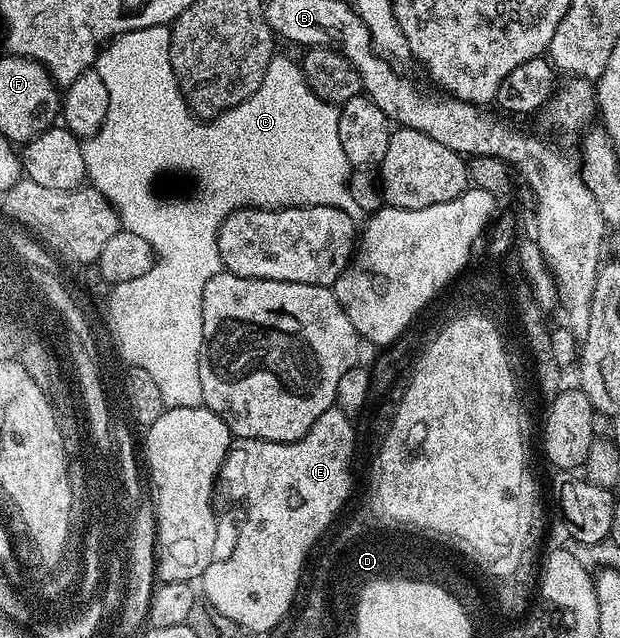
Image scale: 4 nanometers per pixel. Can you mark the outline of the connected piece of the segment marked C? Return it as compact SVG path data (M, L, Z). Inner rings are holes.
M166 26L146 27L136 31L126 31L118 35L103 48L98 59L93 64L93 70L105 81L105 89L109 89L109 109L101 129L83 143L83 156L87 166L87 179L90 186L106 197L119 213L119 222L125 219L223 219L230 211L239 207L336 207L352 217L360 214L357 201L353 201L353 193L349 193L347 178L351 176L352 168L345 157L345 149L341 149L341 133L339 132L339 107L327 103L309 89L303 76L302 66L291 59L286 59L282 53L272 58L269 69L263 78L263 84L244 103L228 111L222 111L210 121L200 121L191 114L183 92L173 73L171 64L171 33Z

